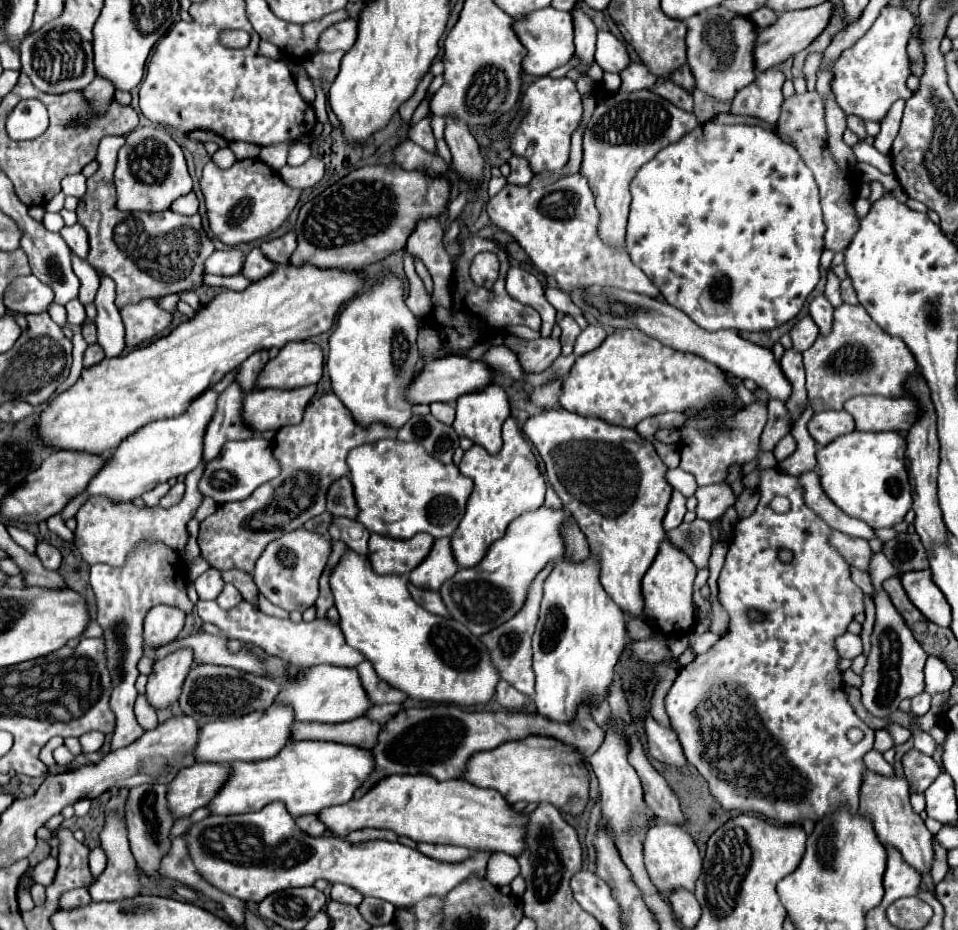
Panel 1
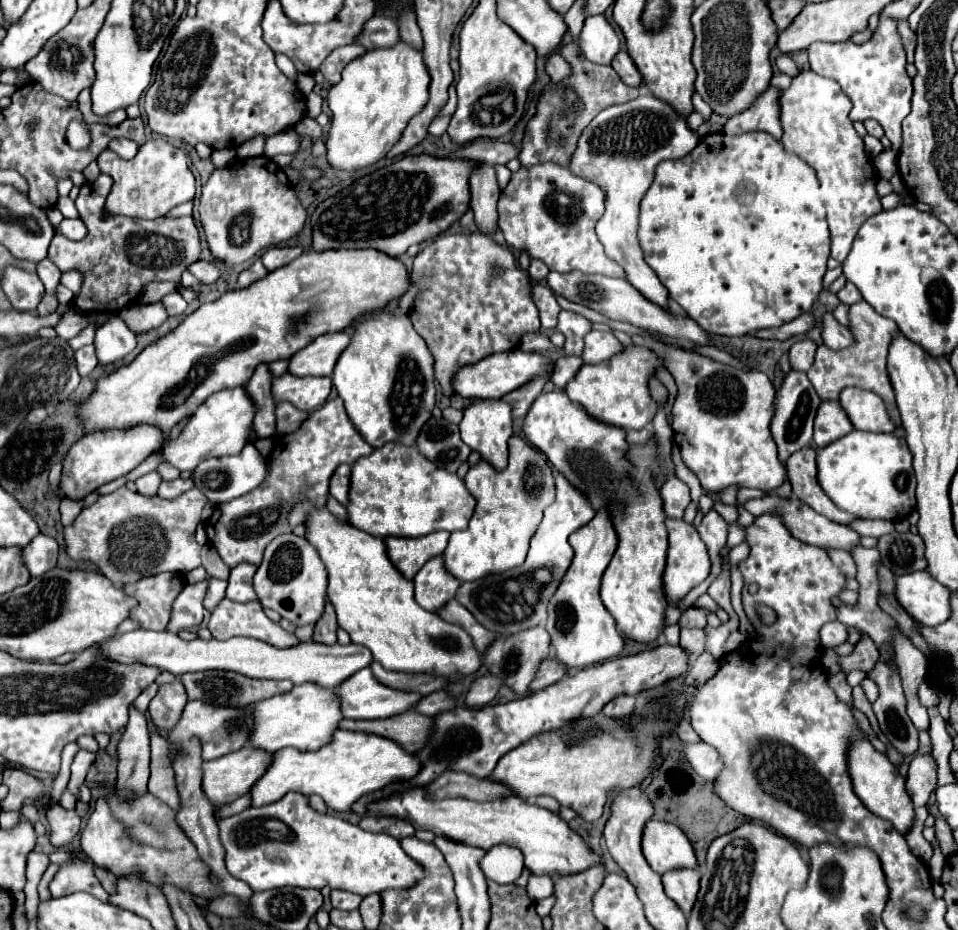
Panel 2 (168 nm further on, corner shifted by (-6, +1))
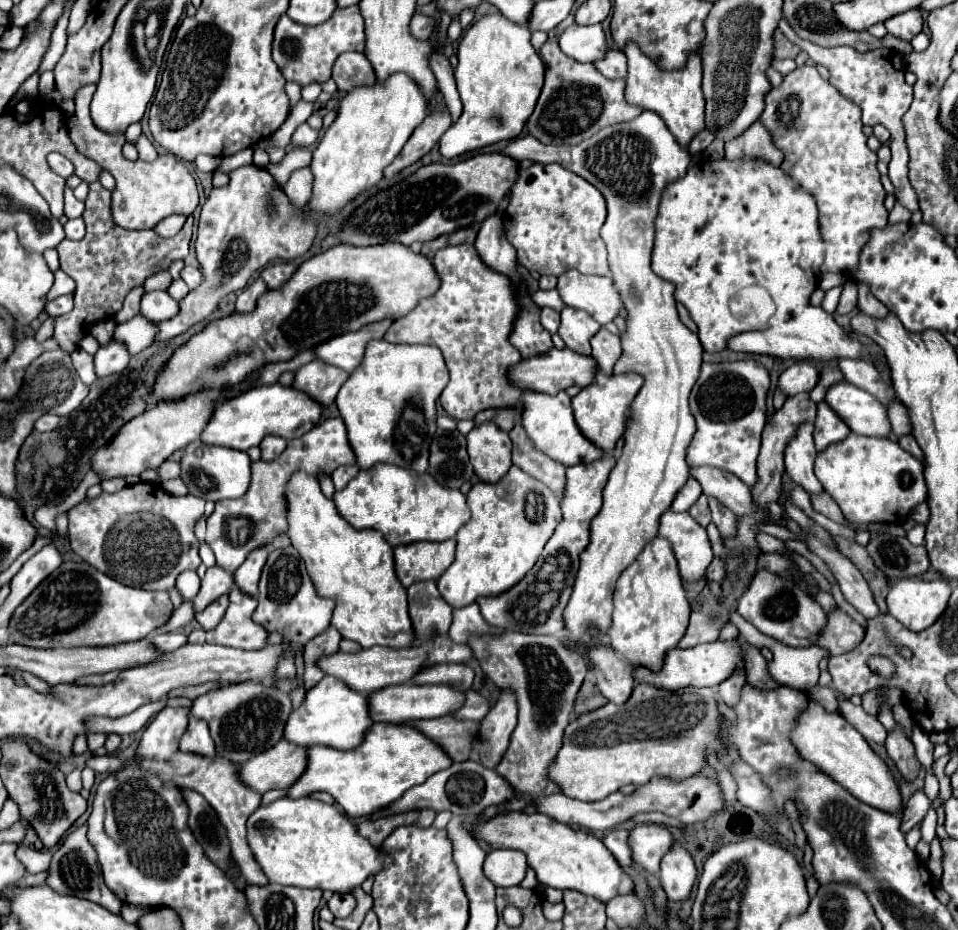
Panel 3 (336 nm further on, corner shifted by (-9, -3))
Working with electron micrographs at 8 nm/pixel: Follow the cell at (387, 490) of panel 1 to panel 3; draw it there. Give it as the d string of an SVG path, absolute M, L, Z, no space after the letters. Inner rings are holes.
M391 463L361 469L355 479L333 495L343 519L355 529L377 529L391 547L415 541L445 541L471 519L467 499L459 489L439 485L429 473L415 473Z

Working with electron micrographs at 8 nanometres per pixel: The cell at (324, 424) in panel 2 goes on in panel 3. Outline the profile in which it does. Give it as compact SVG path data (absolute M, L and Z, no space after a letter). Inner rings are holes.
M329 417L315 425L303 437L287 441L287 449L273 461L253 463L253 481L247 495L243 499L219 501L213 515L207 519L205 541L217 557L217 567L233 573L251 551L271 545L275 537L287 531L285 489L295 471L305 471L307 475L321 479L321 475L331 475L341 465L355 465L355 453L349 445L347 427L341 417Z

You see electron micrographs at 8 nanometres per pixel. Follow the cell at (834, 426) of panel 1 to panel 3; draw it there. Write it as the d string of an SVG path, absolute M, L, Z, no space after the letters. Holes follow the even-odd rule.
M821 401L817 405L817 419L815 419L815 447L817 451L823 451L825 447L843 441L851 429L845 425L845 421L825 403Z

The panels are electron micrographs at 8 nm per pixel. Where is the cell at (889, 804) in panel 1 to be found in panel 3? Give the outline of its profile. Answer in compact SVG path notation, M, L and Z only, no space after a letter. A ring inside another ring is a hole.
M809 701L807 711L797 719L791 731L791 741L807 761L817 765L823 773L831 775L831 779L839 781L841 787L845 787L859 801L887 813L901 813L903 799L887 763L869 747L863 735L855 731L855 727L849 725L841 715L827 713L821 705Z

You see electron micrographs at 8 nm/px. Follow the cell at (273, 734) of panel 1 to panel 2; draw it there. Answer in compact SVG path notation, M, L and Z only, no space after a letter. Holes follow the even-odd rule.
M304 683L294 685L292 691L284 695L276 695L272 699L260 701L254 711L254 727L250 733L250 745L260 747L266 751L280 751L284 747L296 747L300 751L318 751L324 743L332 741L332 731L338 729L338 721L344 715L340 715L340 703L336 703L336 693L326 687L316 687L316 683Z

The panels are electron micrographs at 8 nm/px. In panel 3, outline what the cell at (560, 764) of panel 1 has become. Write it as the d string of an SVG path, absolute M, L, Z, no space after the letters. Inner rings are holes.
M635 685L625 705L607 703L571 719L563 735L563 745L547 767L547 779L551 779L563 795L579 801L605 799L623 785L643 787L653 777L671 781L687 779L705 765L705 749L723 751L727 747L717 737L721 713L717 711L715 697L717 689L683 687L665 691L651 685Z

